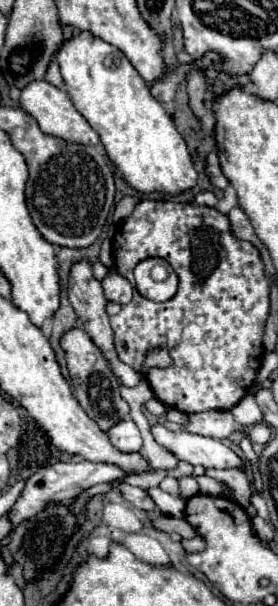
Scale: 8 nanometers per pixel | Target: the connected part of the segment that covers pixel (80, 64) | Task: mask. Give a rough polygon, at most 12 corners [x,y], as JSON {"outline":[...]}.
{"outline":[[120,49],[56,59],[74,107],[132,189],[178,195],[186,141]]}

